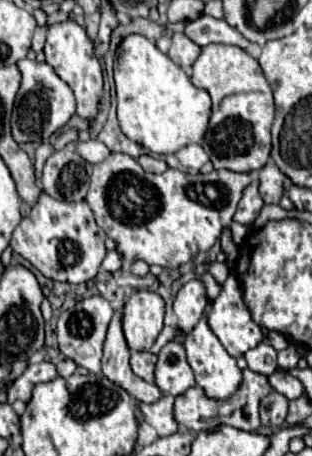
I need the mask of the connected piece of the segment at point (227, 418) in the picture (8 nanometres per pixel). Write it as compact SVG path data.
M243 369L243 385L239 387L239 391L231 399L227 399L227 401L207 399L203 395L203 391L199 391L199 387L191 387L191 391L185 391L183 395L179 395L175 399L173 417L175 417L179 427L183 427L187 431L195 431L195 433L215 429L219 425L231 425L231 427L237 427L237 429L243 429L243 431L257 431L259 425L261 425L259 423L259 403L271 391L273 389L271 389L269 379L265 375Z

